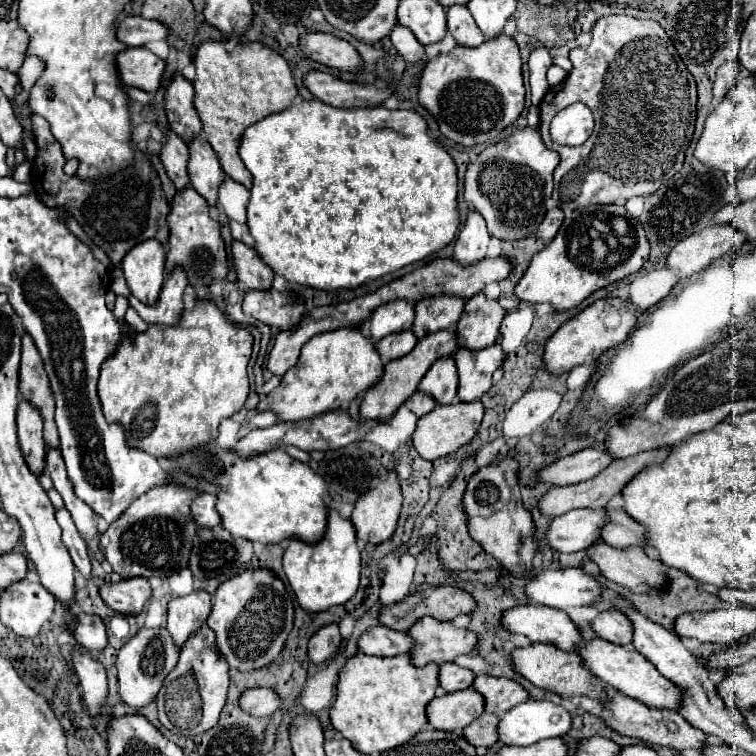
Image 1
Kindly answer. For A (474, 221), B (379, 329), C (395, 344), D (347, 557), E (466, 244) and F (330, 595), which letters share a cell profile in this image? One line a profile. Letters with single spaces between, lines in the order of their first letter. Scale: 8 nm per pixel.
A E
B
C
D F

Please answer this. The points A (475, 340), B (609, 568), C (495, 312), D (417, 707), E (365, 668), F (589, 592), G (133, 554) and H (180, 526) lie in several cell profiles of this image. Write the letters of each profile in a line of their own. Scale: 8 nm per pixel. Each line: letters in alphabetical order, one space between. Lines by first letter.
A C
B
D E
F
G H

